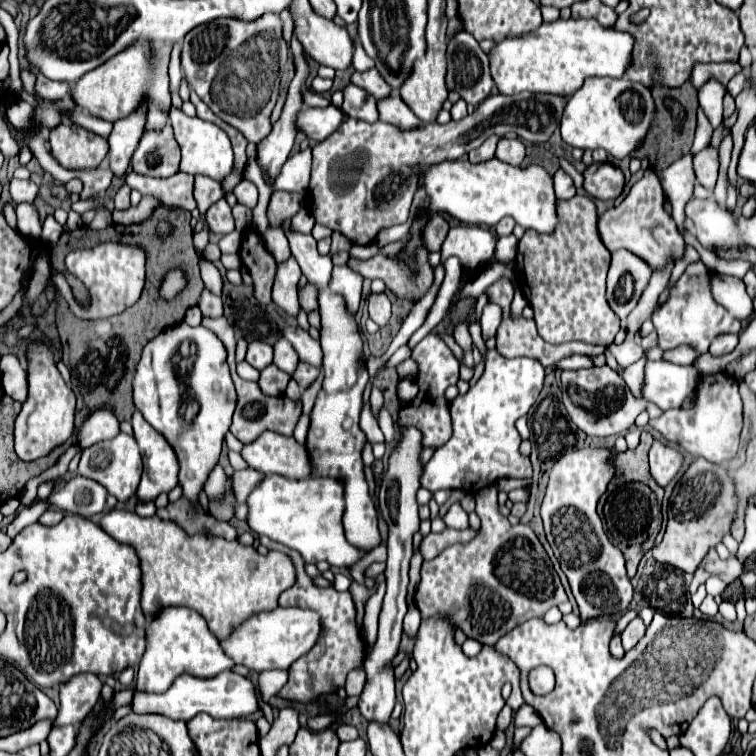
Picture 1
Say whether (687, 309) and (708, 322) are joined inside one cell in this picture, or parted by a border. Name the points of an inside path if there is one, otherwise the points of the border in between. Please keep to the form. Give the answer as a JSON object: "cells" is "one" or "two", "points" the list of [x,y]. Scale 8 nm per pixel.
{"cells":"one","points":[[698,317]]}

